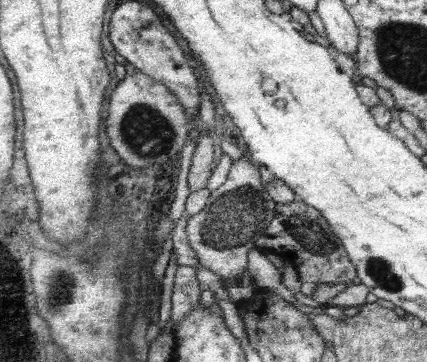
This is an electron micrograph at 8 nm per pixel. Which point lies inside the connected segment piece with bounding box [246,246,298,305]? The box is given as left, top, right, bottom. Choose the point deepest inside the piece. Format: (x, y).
(265, 275)

